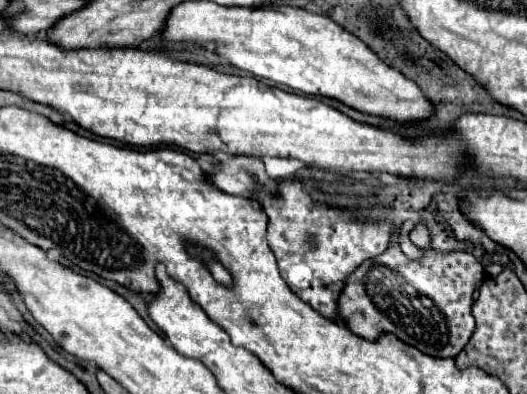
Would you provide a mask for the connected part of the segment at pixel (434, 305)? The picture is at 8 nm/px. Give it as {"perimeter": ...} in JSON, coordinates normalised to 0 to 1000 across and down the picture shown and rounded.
{"perimeter":[[[791,571],[776,602],[806,637],[806,657],[780,662],[757,627],[738,627],[719,652],[685,668],[677,688],[655,708],[655,728],[643,749],[643,810],[693,860],[712,860],[723,840],[738,840],[822,906],[863,906],[901,830],[894,749],[913,713],[917,673],[879,637],[852,647],[822,637],[806,571]]]}

